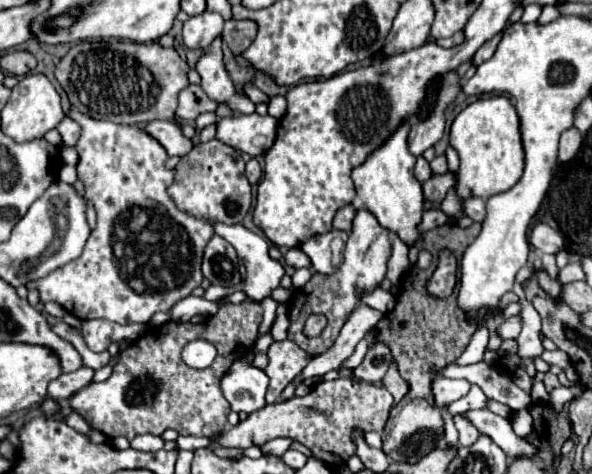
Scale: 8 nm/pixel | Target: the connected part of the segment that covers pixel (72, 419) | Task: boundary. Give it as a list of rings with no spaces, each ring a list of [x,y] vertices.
[[[70,413],[66,418],[66,424],[75,429],[79,433],[86,434],[91,427],[89,424],[77,413]]]

